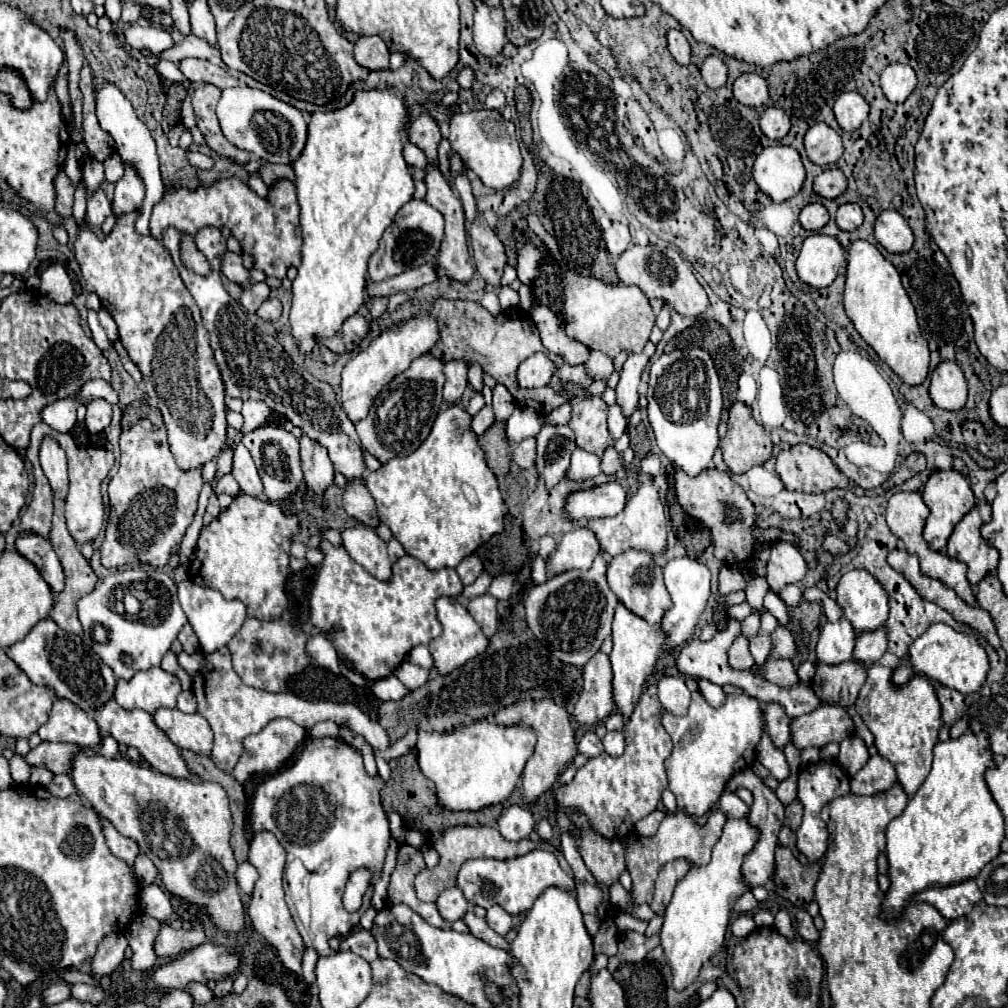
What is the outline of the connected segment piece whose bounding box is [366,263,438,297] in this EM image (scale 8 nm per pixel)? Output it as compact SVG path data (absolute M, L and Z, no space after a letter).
M426 263L422 267L416 267L412 271L404 271L384 283L372 283L368 279L368 287L366 287L366 293L372 295L372 297L384 297L384 295L394 295L398 291L406 291L406 293L412 293L414 289L422 287L422 285L430 285L438 279L438 271L432 263Z

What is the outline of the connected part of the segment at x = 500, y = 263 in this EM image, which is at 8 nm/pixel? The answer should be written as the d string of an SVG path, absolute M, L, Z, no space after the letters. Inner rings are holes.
M480 215L468 227L468 231L470 231L470 243L472 243L478 273L488 285L500 287L502 271L506 267L506 253L504 253L502 241L494 235L488 223L480 219Z

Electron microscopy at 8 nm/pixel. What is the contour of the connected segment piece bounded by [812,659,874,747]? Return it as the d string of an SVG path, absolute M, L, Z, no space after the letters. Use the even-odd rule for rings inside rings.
M856 659L838 663L838 665L826 665L818 661L816 675L812 679L812 689L818 693L818 697L828 699L826 703L846 707L854 721L856 735L860 735L866 747L870 747L874 743L874 735L868 731L866 723L856 715L852 707L858 697L860 687L864 685L864 679L866 679L866 665L862 665Z

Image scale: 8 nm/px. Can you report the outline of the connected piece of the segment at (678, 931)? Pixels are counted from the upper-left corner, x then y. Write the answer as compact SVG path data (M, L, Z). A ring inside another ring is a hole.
M748 817L728 819L722 831L720 841L712 851L712 861L708 865L692 865L688 875L676 885L670 905L666 907L664 925L660 931L662 947L666 957L670 959L674 971L674 987L684 989L696 977L700 967L716 955L720 945L724 943L724 935L730 921L730 911L736 899L750 891L748 883L742 877L742 861L748 851L756 845L760 831L748 823Z

